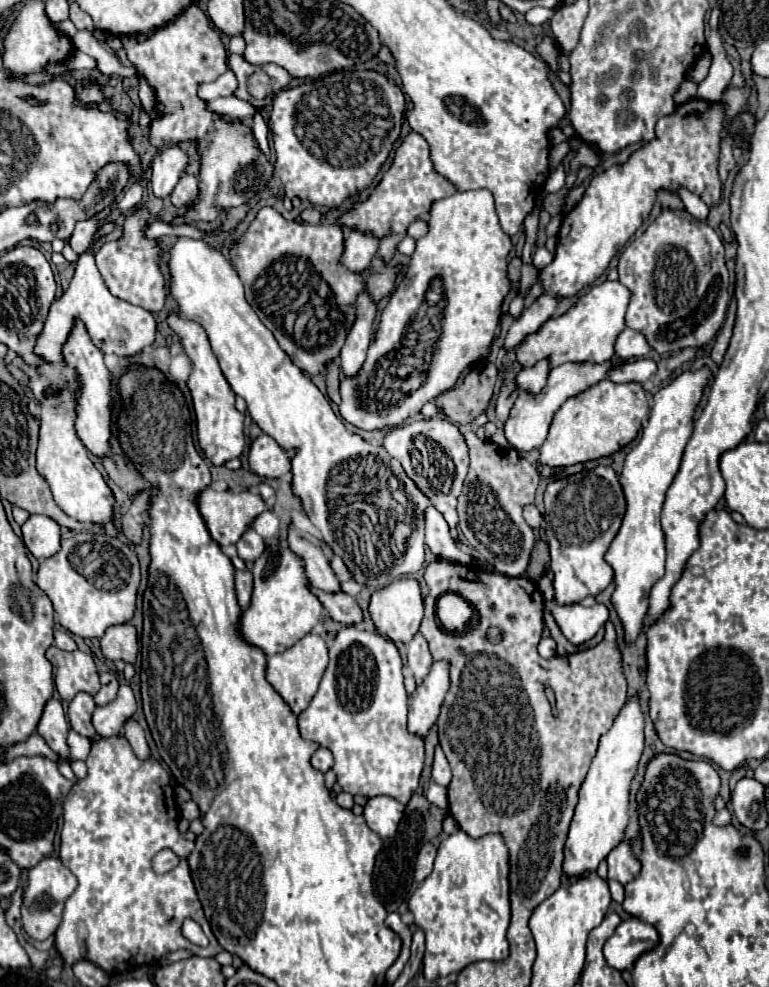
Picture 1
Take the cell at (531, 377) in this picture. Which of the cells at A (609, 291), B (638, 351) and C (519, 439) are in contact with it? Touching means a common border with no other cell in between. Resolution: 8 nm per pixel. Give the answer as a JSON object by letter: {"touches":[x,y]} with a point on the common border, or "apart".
{"A":{"touches":[538,361]},"B":"apart","C":{"touches":[541,388]}}

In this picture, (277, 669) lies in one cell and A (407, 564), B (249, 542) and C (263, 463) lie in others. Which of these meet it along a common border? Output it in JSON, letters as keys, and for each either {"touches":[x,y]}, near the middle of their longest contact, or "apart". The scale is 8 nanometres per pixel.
{"A":"apart","B":"apart","C":"apart"}

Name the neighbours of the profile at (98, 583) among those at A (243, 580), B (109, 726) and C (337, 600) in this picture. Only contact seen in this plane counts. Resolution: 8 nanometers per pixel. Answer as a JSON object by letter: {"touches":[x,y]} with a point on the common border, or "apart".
{"A":"apart","B":"apart","C":"apart"}

